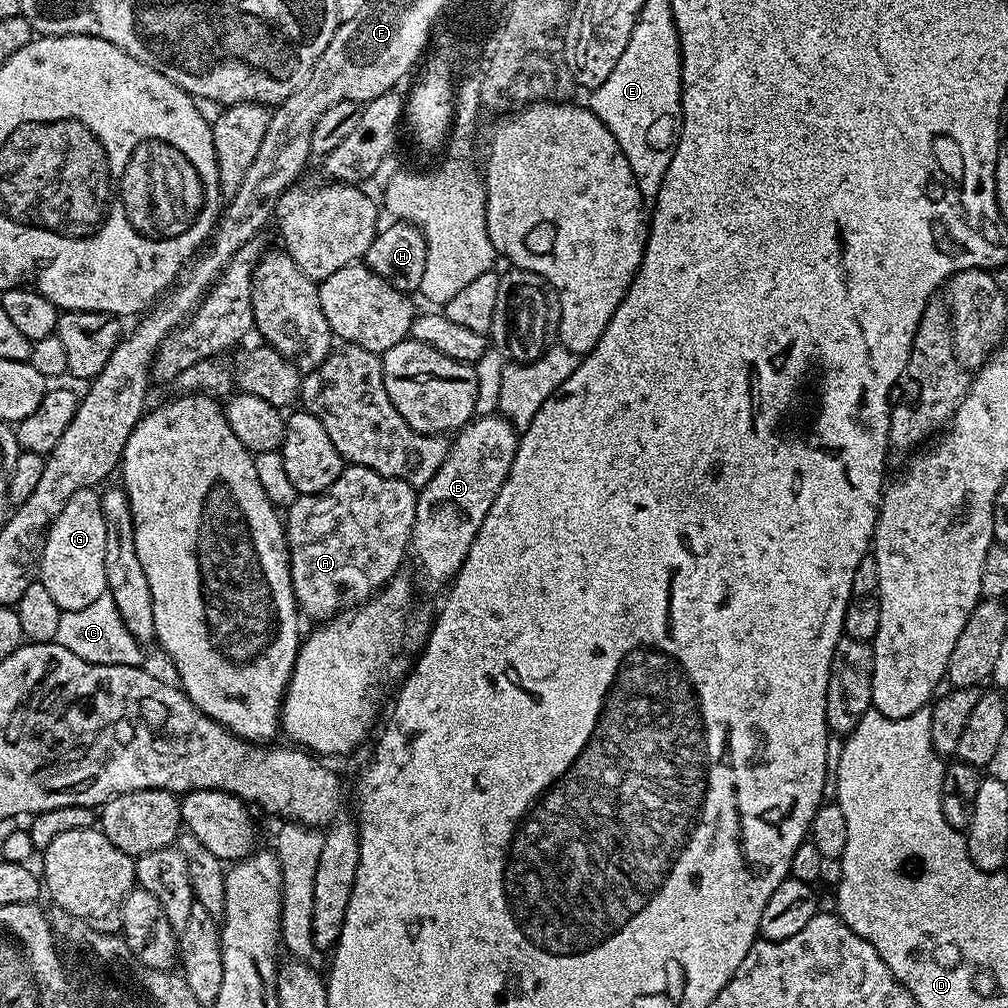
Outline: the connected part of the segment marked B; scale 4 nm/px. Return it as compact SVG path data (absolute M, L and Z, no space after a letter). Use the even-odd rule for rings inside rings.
M499 414L476 416L455 433L454 439L451 441L446 462L438 466L438 474L434 474L434 478L430 478L430 482L426 482L424 487L419 489L416 498L416 517L412 527L410 556L411 559L412 556L416 559L417 570L432 584L447 585L460 571L462 562L468 557L470 546L494 498L498 498L498 490L502 490L512 469L516 457L518 432L509 420Z

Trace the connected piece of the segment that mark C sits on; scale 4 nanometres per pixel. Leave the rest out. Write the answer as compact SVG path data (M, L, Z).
M106 591L90 606L82 606L82 610L61 612L58 622L58 634L55 643L66 646L70 654L78 654L88 664L102 666L140 666L145 663L141 641L126 630L122 616L118 614L118 606L114 606L114 598Z

